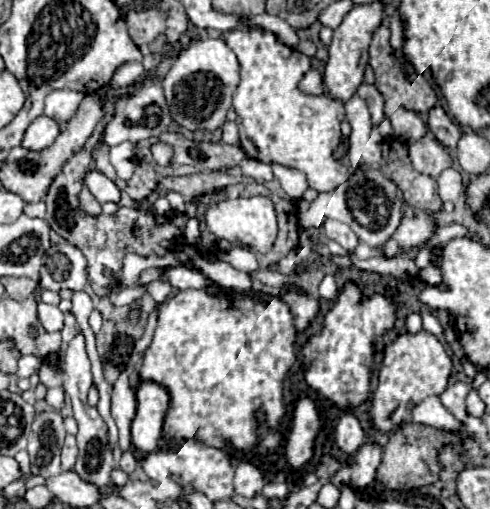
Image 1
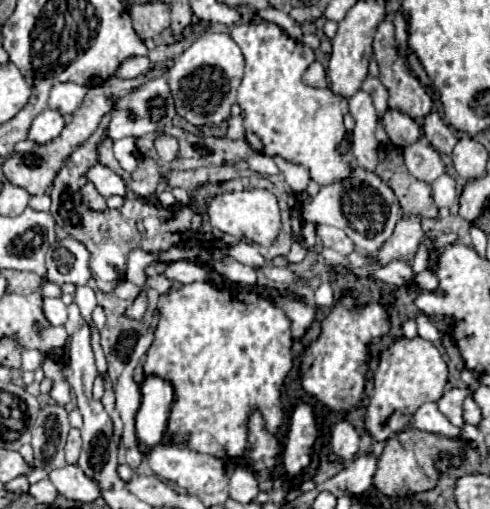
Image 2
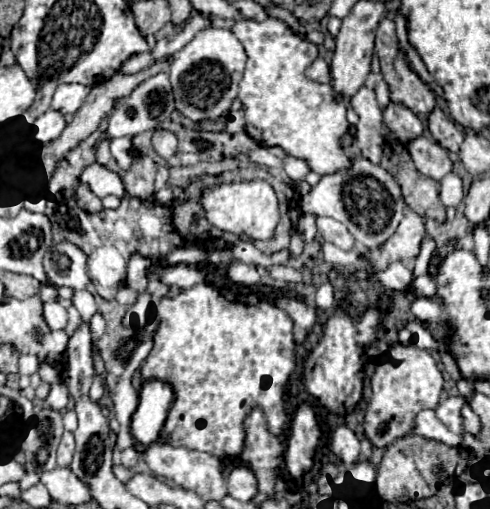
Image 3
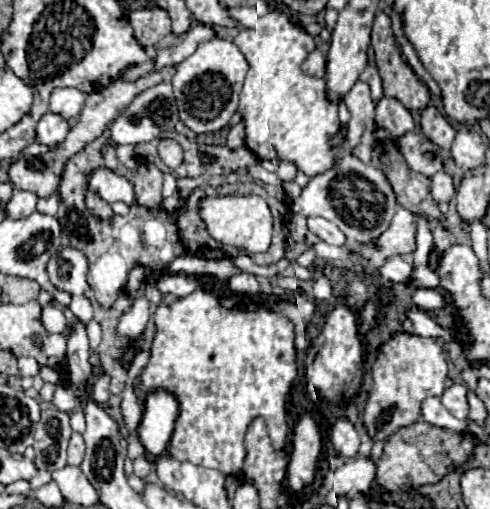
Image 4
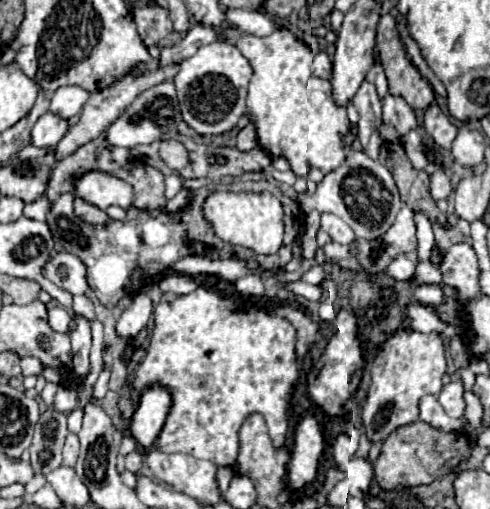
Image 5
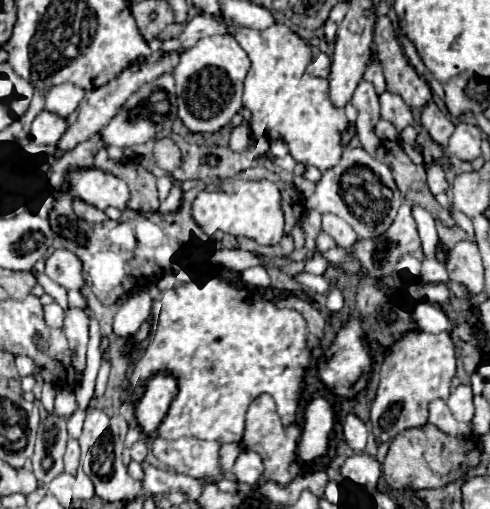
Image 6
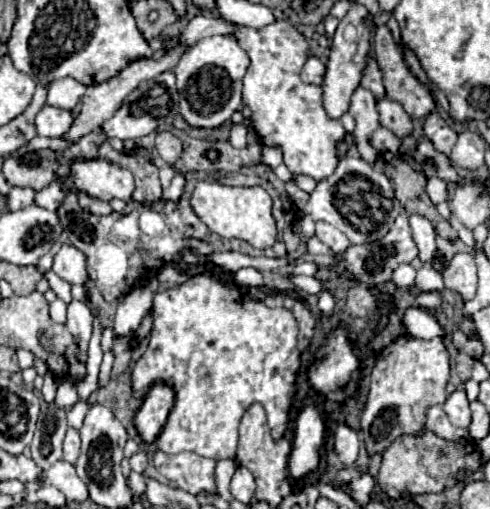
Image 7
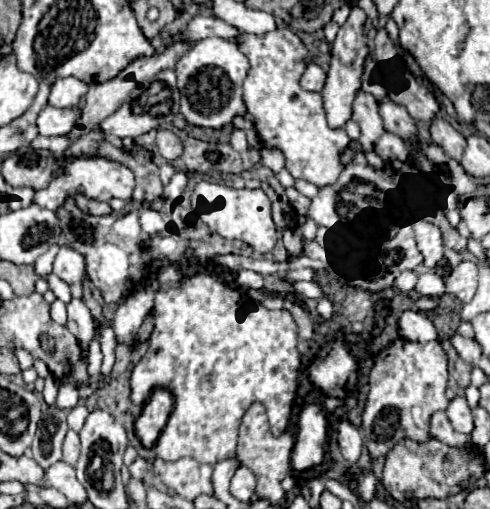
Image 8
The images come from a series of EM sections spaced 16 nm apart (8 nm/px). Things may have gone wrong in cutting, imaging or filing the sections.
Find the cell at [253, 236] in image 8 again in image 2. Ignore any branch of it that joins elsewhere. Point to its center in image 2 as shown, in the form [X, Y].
[255, 215]

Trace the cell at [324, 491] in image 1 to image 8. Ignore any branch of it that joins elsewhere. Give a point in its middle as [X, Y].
[329, 503]

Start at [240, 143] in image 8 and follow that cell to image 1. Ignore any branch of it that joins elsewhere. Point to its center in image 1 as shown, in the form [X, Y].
[231, 129]

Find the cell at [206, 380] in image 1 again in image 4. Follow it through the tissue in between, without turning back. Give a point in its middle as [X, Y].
[225, 362]

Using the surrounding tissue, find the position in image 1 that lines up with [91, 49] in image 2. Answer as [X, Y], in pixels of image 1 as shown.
[87, 55]

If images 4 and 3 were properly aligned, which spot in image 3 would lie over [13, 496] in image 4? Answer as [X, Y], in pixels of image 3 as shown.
[2, 499]

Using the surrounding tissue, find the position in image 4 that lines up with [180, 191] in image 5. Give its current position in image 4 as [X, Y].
[176, 190]

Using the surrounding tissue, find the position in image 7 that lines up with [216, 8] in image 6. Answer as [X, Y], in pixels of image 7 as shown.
[215, 8]

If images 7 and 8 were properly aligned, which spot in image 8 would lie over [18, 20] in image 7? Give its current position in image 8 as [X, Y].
[23, 21]

